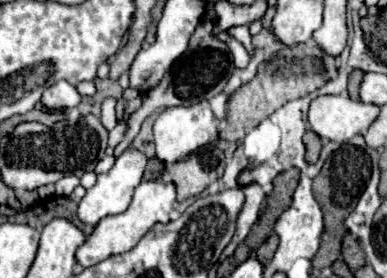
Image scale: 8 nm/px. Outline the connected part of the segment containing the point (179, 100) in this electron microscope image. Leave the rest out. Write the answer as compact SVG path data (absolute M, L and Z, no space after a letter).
M203 20L203 24L199 24L199 28L195 28L195 32L193 32L187 52L169 68L169 72L161 80L161 84L143 96L143 106L135 114L129 116L129 130L125 132L125 138L119 142L119 146L115 148L115 156L123 154L131 146L133 138L137 136L137 132L141 128L141 122L149 114L161 112L161 110L171 108L171 106L191 106L199 100L209 100L215 94L221 94L225 90L229 76L233 74L231 70L235 70L235 66L231 64L227 44L221 42L219 38L215 38L211 34L211 22Z

